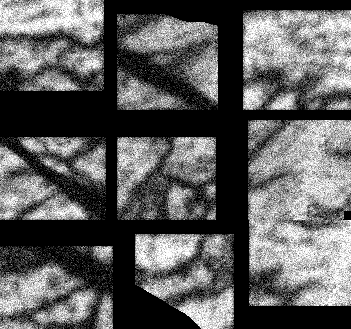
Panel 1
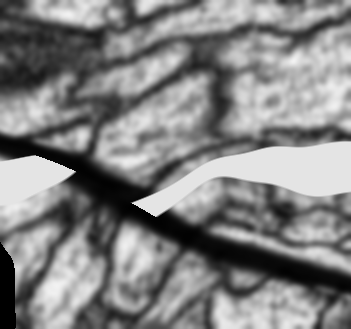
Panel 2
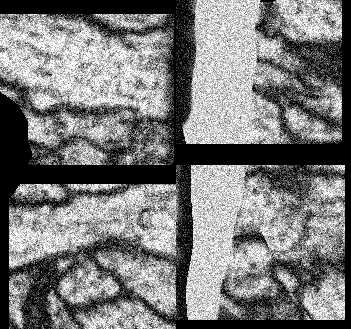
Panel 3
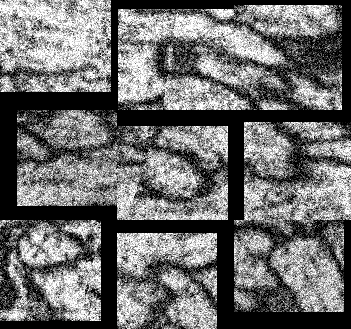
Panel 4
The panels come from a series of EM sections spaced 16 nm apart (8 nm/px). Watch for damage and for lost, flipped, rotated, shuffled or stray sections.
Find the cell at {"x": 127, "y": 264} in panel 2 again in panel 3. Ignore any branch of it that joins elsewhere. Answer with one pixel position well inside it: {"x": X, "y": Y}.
{"x": 243, "y": 264}

